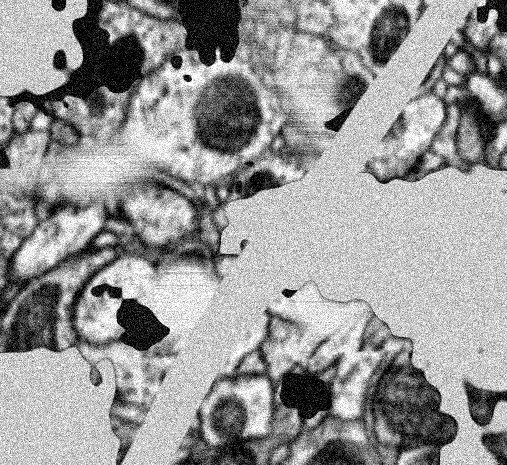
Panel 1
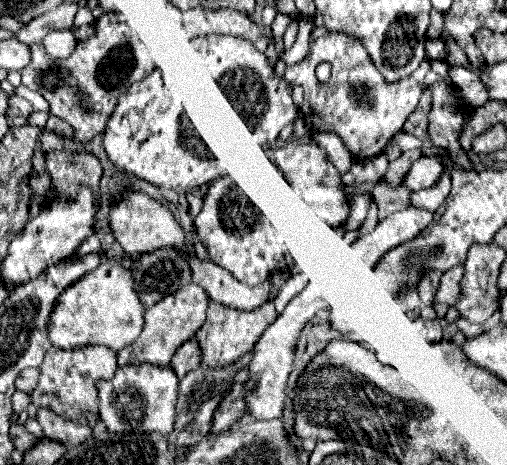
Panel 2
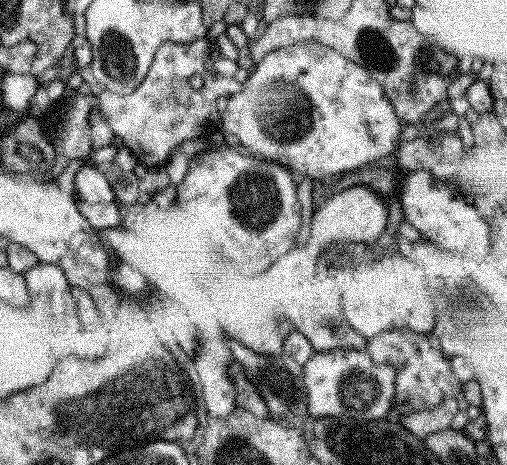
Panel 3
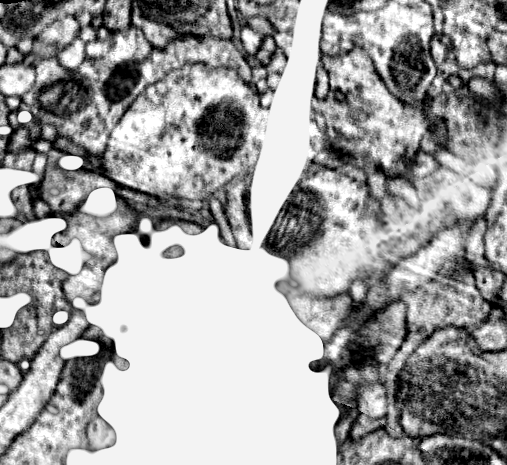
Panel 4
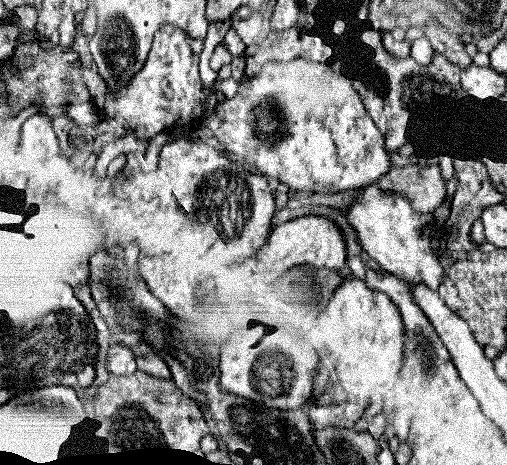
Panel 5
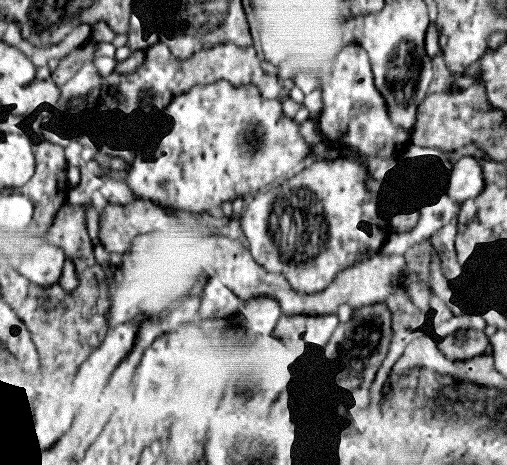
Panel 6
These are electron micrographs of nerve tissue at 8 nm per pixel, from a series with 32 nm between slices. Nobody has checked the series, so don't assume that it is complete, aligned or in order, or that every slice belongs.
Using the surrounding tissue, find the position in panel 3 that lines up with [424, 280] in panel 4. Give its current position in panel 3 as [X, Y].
[165, 287]

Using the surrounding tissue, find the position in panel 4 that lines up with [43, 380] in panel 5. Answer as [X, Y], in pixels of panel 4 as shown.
[456, 430]

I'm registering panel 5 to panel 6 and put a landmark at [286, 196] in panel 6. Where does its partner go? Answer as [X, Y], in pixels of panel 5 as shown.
[234, 178]

